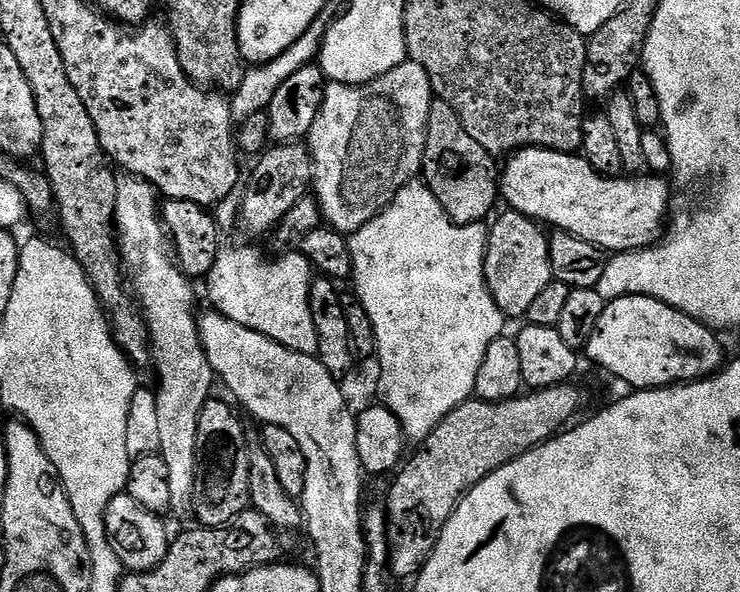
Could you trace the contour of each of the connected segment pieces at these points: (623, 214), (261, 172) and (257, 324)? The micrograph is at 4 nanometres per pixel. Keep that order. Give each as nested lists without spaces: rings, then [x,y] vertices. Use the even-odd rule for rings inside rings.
[[[521,148],[508,162],[508,165],[503,165],[500,177],[503,203],[508,203],[505,205],[511,211],[521,212],[522,215],[529,216],[549,229],[568,232],[608,254],[651,248],[661,239],[665,231],[664,215],[668,212],[668,184],[663,175],[632,174],[627,178],[603,176],[594,170],[594,166],[590,166],[590,162],[583,155],[555,152],[545,148]]]
[[[300,142],[269,147],[255,164],[256,169],[253,170],[252,177],[248,180],[248,189],[244,192],[244,201],[241,199],[238,204],[238,220],[250,235],[260,236],[263,232],[271,233],[286,213],[303,196],[309,195],[314,181],[312,156]]]
[[[225,247],[214,262],[214,270],[206,278],[208,284],[208,300],[213,309],[226,318],[278,342],[295,352],[307,356],[316,356],[318,350],[318,334],[314,334],[314,318],[310,314],[310,286],[314,279],[314,269],[299,251],[288,250],[285,256],[276,256],[267,260],[256,248]]]

